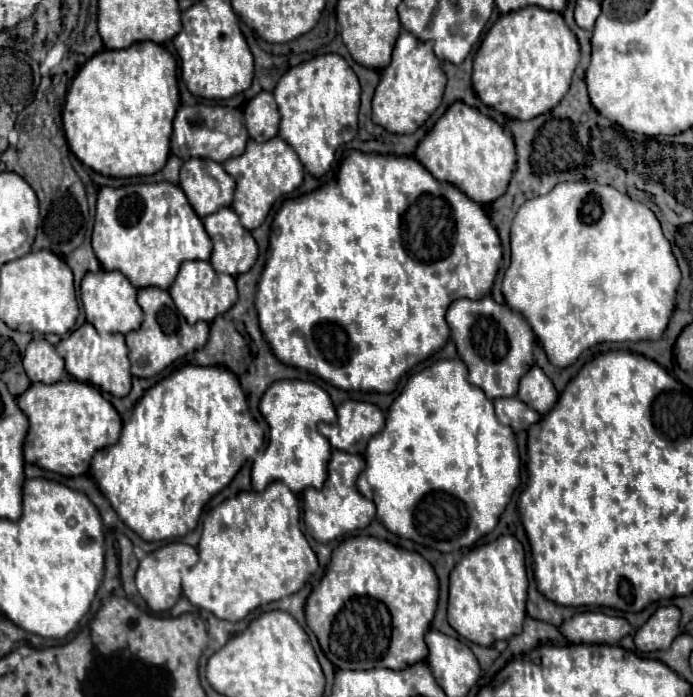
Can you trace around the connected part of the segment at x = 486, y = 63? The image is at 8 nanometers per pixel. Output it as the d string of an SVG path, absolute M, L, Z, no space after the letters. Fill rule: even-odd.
M526 6L500 16L488 30L474 56L472 84L488 108L508 118L528 120L546 114L564 98L578 60L578 40L566 26L562 14Z

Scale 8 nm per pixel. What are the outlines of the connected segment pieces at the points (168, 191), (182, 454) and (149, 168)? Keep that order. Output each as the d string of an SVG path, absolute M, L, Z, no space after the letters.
M160 182L134 184L118 190L102 188L98 192L92 248L104 270L122 272L136 288L160 286L168 290L182 262L208 260L212 242L180 186Z
M186 366L144 392L130 420L124 422L120 440L96 452L90 476L110 500L120 520L142 540L160 542L176 536L182 538L196 528L206 502L232 482L242 464L252 460L262 444L264 432L252 418L246 394L236 376L224 368Z
M154 42L132 44L126 50L104 50L92 56L72 80L64 104L64 134L74 156L98 174L112 178L150 176L164 168L170 154L170 136L176 110L180 106L176 62Z

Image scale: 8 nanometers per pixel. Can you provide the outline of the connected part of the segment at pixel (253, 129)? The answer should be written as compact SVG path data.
M260 92L252 98L244 108L244 118L252 140L268 142L268 138L274 138L278 134L280 114L272 92Z

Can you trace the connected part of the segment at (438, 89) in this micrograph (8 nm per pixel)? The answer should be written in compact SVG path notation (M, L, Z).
M402 32L392 52L390 66L382 70L380 84L372 100L372 122L392 134L412 134L440 106L444 86L446 76L440 60L432 52L432 44L420 42L410 32Z

